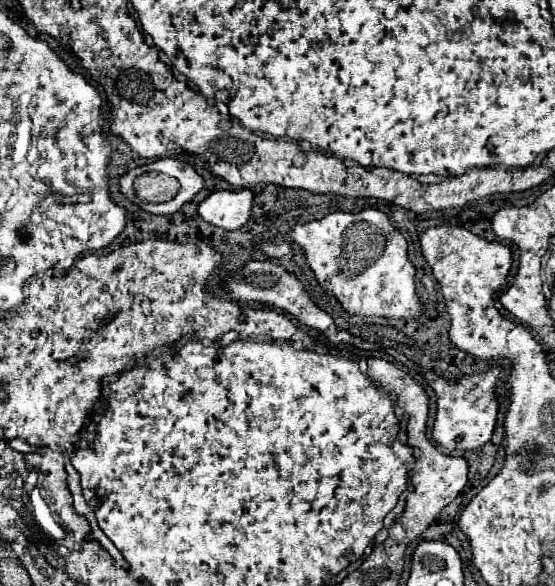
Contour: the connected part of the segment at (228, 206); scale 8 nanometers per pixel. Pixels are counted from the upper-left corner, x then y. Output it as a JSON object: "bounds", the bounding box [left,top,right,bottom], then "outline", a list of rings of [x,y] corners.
{"bounds":[197,190,251,230],"outline":[[[217,190],[197,206],[197,214],[223,230],[239,230],[251,212],[251,190]]]}

